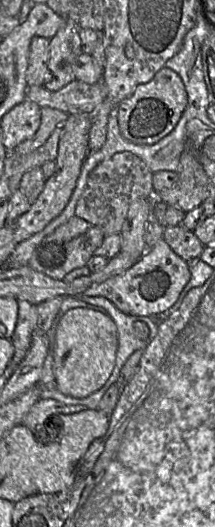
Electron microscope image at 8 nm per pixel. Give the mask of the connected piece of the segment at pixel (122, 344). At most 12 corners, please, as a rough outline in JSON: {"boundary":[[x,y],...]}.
{"boundary":[[75,295],[106,308],[118,331],[114,370],[104,386],[119,378],[132,352],[149,344],[140,316],[126,314],[103,296]]}

